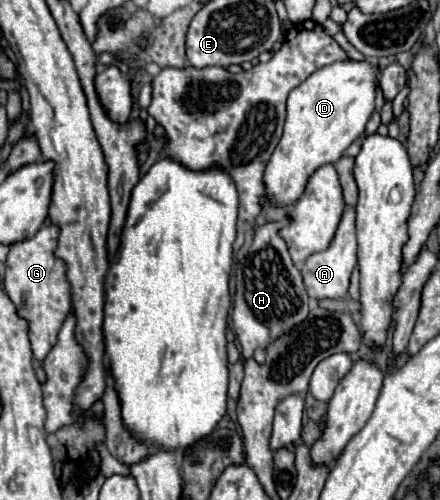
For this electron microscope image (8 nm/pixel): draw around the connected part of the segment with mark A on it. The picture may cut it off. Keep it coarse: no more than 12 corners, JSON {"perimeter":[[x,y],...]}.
{"perimeter":[[356,208],[330,246],[306,258],[310,298],[344,298],[356,266]]}

